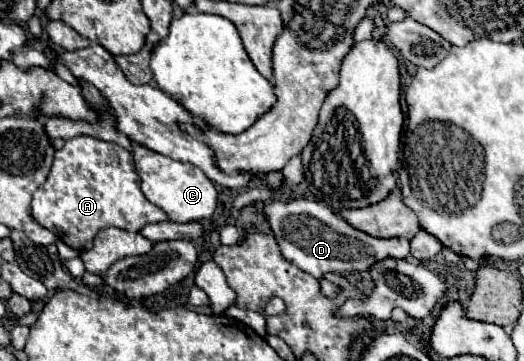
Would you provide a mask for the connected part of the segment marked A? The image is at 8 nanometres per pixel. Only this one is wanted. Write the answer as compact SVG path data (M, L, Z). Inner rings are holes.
M91 135L67 139L63 149L55 153L47 181L33 193L33 217L41 227L53 231L77 251L87 251L97 231L105 227L139 231L147 223L167 219L167 215L143 195L133 155L117 143Z

